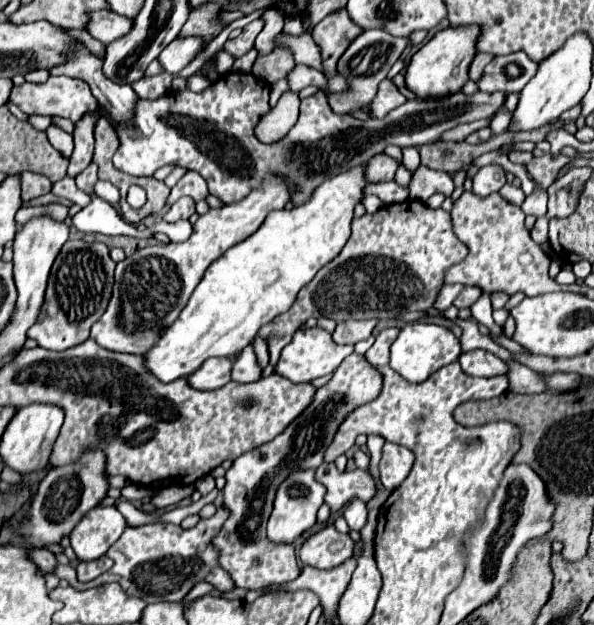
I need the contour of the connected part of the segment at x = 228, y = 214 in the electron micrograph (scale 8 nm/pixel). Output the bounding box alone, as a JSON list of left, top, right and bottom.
[92,177,290,353]

